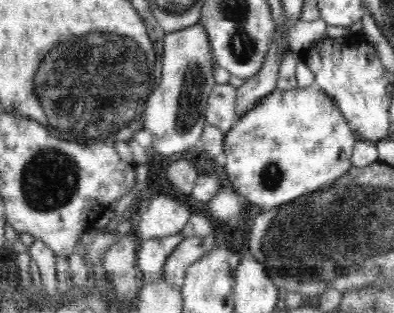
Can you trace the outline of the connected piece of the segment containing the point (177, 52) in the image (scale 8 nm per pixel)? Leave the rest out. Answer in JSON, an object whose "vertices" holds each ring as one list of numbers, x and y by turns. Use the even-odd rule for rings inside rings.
{"vertices":[[200,23,166,34,162,63,159,86,147,97,141,116,142,130,151,134,152,147,163,156,198,150,203,127,207,124,204,115,208,98,216,85,212,73,215,60,211,43]]}

